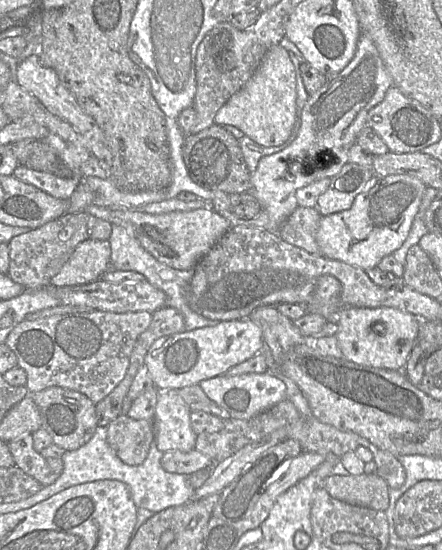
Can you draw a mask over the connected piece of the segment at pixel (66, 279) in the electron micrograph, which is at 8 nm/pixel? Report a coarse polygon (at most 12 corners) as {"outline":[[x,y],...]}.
{"outline":[[108,240],[77,245],[50,286],[99,279],[110,267]]}

